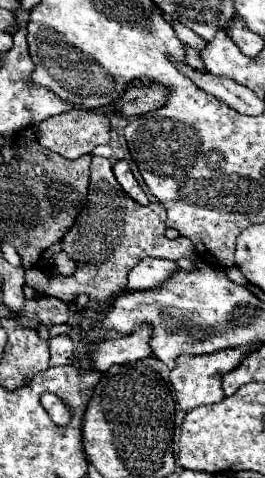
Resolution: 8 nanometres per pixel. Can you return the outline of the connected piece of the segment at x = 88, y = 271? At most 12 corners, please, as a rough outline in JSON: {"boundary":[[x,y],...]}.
{"boundary":[[94,156],[62,250],[70,276],[26,272],[40,294],[106,302],[144,258],[196,262],[166,238],[160,202],[138,204]]}

